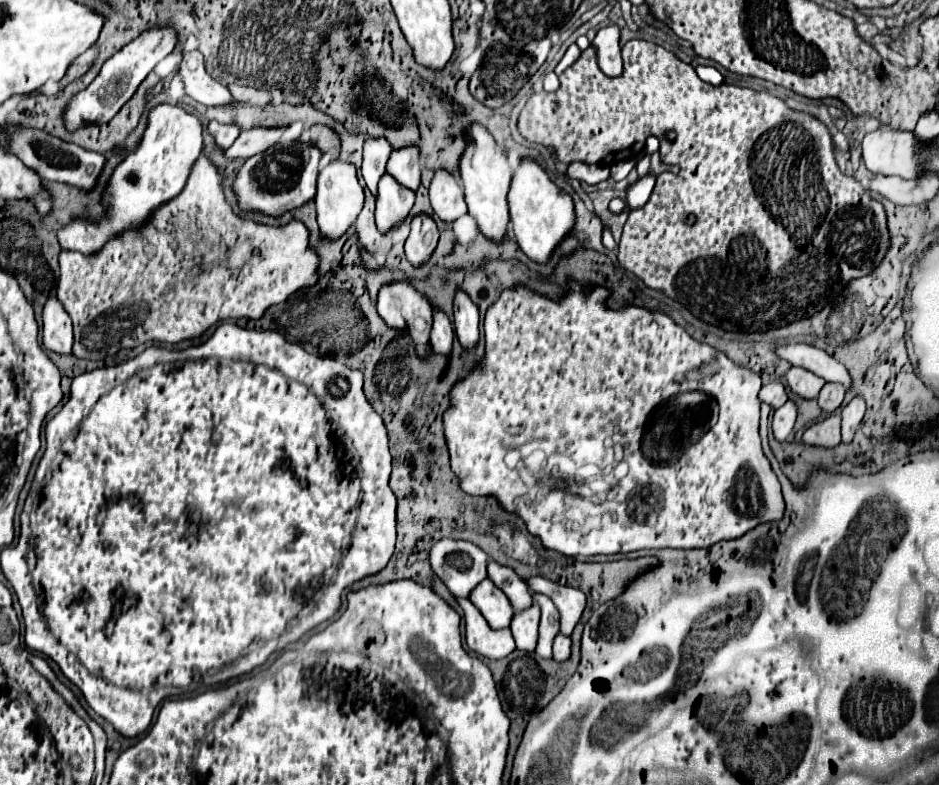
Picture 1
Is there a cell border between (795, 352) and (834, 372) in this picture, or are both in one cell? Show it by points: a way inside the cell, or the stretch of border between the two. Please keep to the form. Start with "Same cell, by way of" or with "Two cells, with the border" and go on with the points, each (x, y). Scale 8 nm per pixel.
Same cell, by way of (815, 357)

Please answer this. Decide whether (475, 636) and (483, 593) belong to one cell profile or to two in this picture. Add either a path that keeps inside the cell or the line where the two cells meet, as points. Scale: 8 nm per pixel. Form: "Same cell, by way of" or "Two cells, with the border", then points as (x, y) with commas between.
Two cells, with the border (467, 597), (476, 606), (476, 609), (482, 613), (490, 627), (494, 629), (509, 628)

